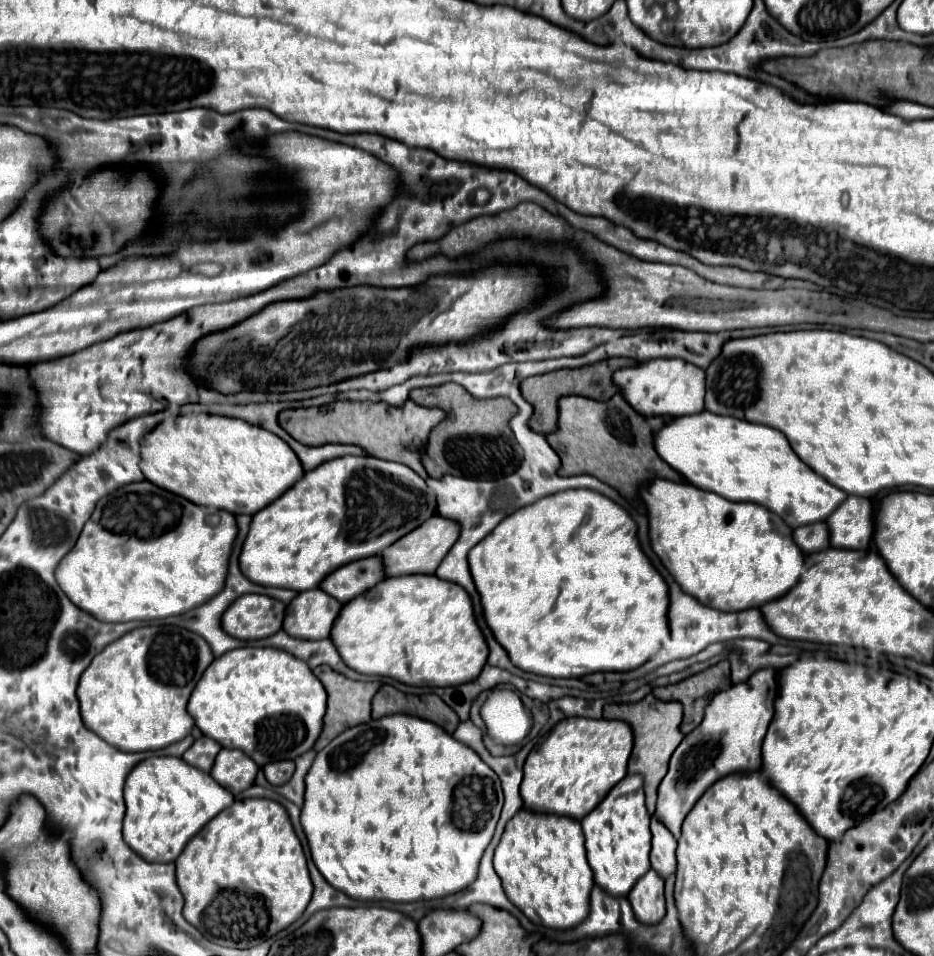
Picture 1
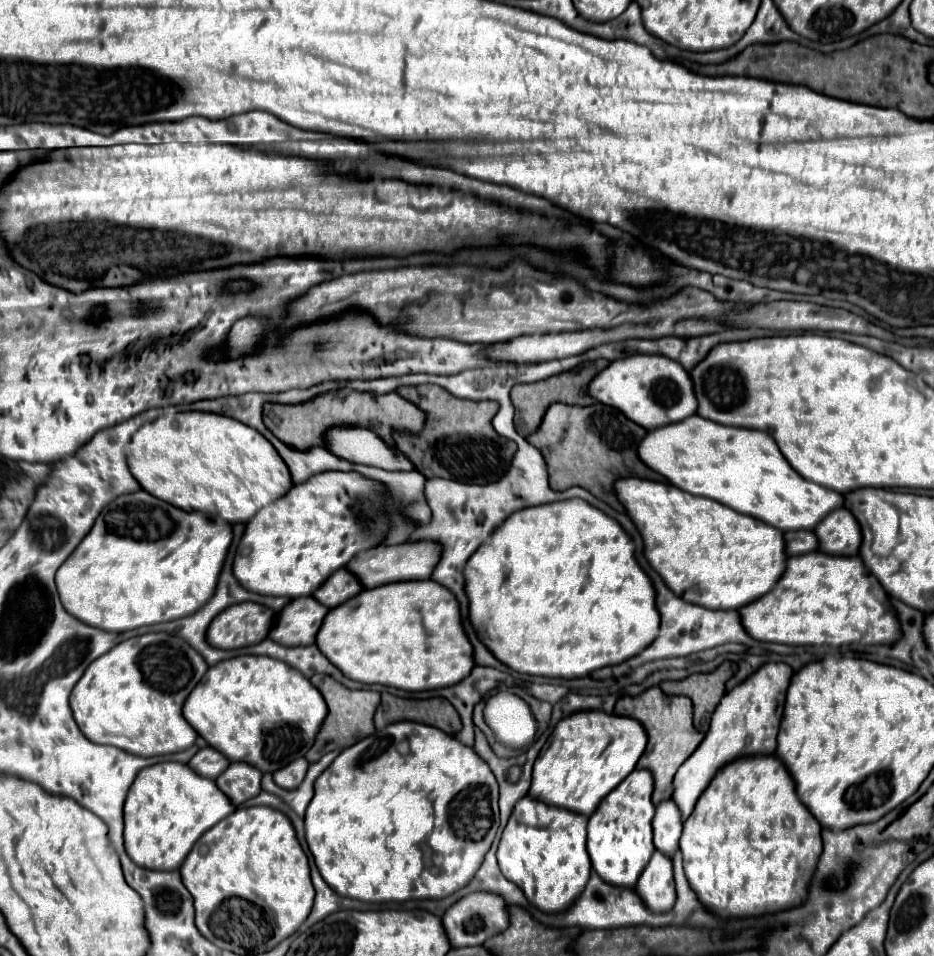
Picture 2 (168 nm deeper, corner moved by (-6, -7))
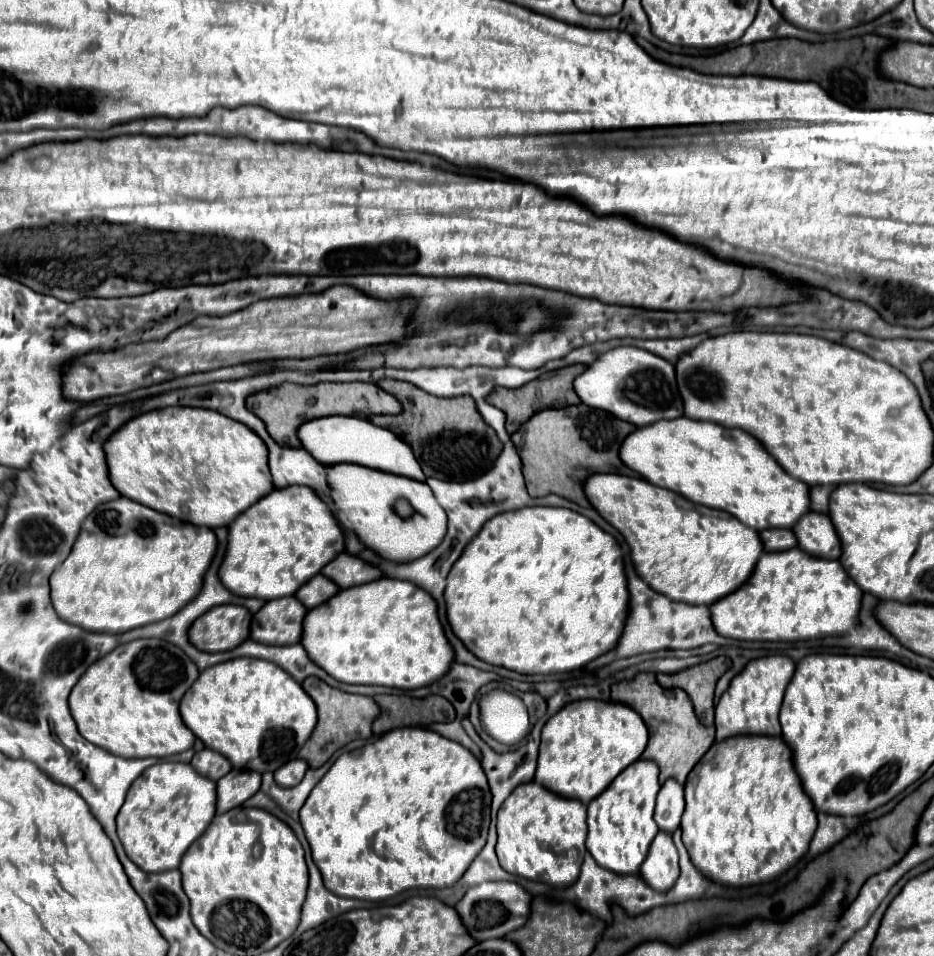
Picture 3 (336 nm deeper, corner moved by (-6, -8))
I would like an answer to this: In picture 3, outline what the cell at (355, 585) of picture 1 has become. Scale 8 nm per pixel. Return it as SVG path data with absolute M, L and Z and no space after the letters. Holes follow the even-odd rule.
M315 575L313 579L309 579L309 581L295 593L295 597L297 597L307 609L313 609L313 607L325 603L327 599L331 599L335 593L337 593L335 583L331 583L331 581L325 579L323 575Z

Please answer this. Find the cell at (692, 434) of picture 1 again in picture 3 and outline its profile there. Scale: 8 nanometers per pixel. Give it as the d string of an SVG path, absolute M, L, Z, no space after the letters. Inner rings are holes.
M687 417L659 421L653 425L637 427L633 433L629 433L621 445L619 457L645 481L675 491L699 505L727 511L755 531L763 531L765 527L791 529L797 523L797 517L809 511L809 485L785 475L779 463L757 443L757 439L745 435L741 429L725 429L711 421L693 421Z

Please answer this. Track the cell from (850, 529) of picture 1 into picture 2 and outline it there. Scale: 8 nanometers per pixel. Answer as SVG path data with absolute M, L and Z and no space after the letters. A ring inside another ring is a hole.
M847 508L833 510L817 526L819 550L825 554L857 556L863 542L861 536L861 526Z

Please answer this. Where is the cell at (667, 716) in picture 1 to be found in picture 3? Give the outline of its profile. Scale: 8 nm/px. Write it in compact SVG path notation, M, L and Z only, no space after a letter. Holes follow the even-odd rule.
M637 673L631 681L615 683L611 699L633 707L643 717L649 729L649 745L641 757L657 761L661 767L659 781L665 783L665 779L673 777L683 785L689 771L715 741L715 727L705 727L697 721L689 695L683 689L663 689L653 673Z

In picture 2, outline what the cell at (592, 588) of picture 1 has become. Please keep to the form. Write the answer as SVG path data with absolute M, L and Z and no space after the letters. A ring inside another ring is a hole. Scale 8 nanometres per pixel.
M581 498L573 500L561 500L561 502L551 502L545 506L531 506L521 512L515 512L503 522L497 532L489 536L489 542L469 558L465 564L465 586L469 594L469 616L473 622L473 628L479 636L479 640L485 642L485 646L495 654L495 658L513 670L521 674L531 674L531 676L547 676L547 678L581 678L589 676L591 672L605 668L605 666L617 666L621 662L627 662L629 658L637 656L643 652L651 642L657 638L661 616L657 612L655 604L655 588L651 584L651 578L643 572L643 568L637 564L635 556L635 542L633 538L623 530L623 526L601 512L599 508L591 506L589 502Z

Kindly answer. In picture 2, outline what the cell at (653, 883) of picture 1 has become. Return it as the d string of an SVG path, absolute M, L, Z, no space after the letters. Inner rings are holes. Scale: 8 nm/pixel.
M653 854L645 874L641 874L635 892L643 898L651 912L667 912L675 904L675 884L673 884L673 864L663 854Z

